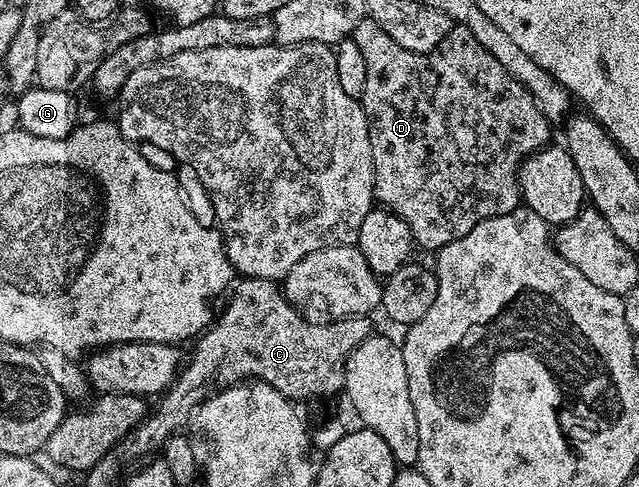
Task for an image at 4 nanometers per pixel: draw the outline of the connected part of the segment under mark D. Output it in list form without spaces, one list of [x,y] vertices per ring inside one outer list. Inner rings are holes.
[[[370,17],[361,20],[349,38],[357,41],[357,49],[361,49],[361,53],[365,56],[365,93],[361,102],[369,125],[369,149],[373,149],[376,200],[409,225],[414,242],[420,248],[428,247],[431,253],[438,252],[440,247],[457,241],[457,237],[465,237],[465,233],[469,233],[473,225],[489,217],[509,213],[513,208],[520,206],[519,166],[527,156],[534,151],[540,151],[542,147],[552,142],[553,127],[545,117],[545,113],[541,113],[537,101],[533,101],[529,89],[525,89],[521,81],[511,76],[503,68],[501,61],[497,61],[497,57],[493,57],[493,53],[489,53],[489,49],[485,49],[485,45],[481,45],[481,41],[473,37],[473,33],[469,33],[469,29],[458,25],[452,26],[445,41],[441,41],[441,45],[437,45],[427,55],[401,49],[401,45],[397,45],[397,41],[393,41],[393,37],[389,37],[389,33],[385,33],[385,29],[381,29],[381,25],[377,25],[377,21],[373,21]]]

